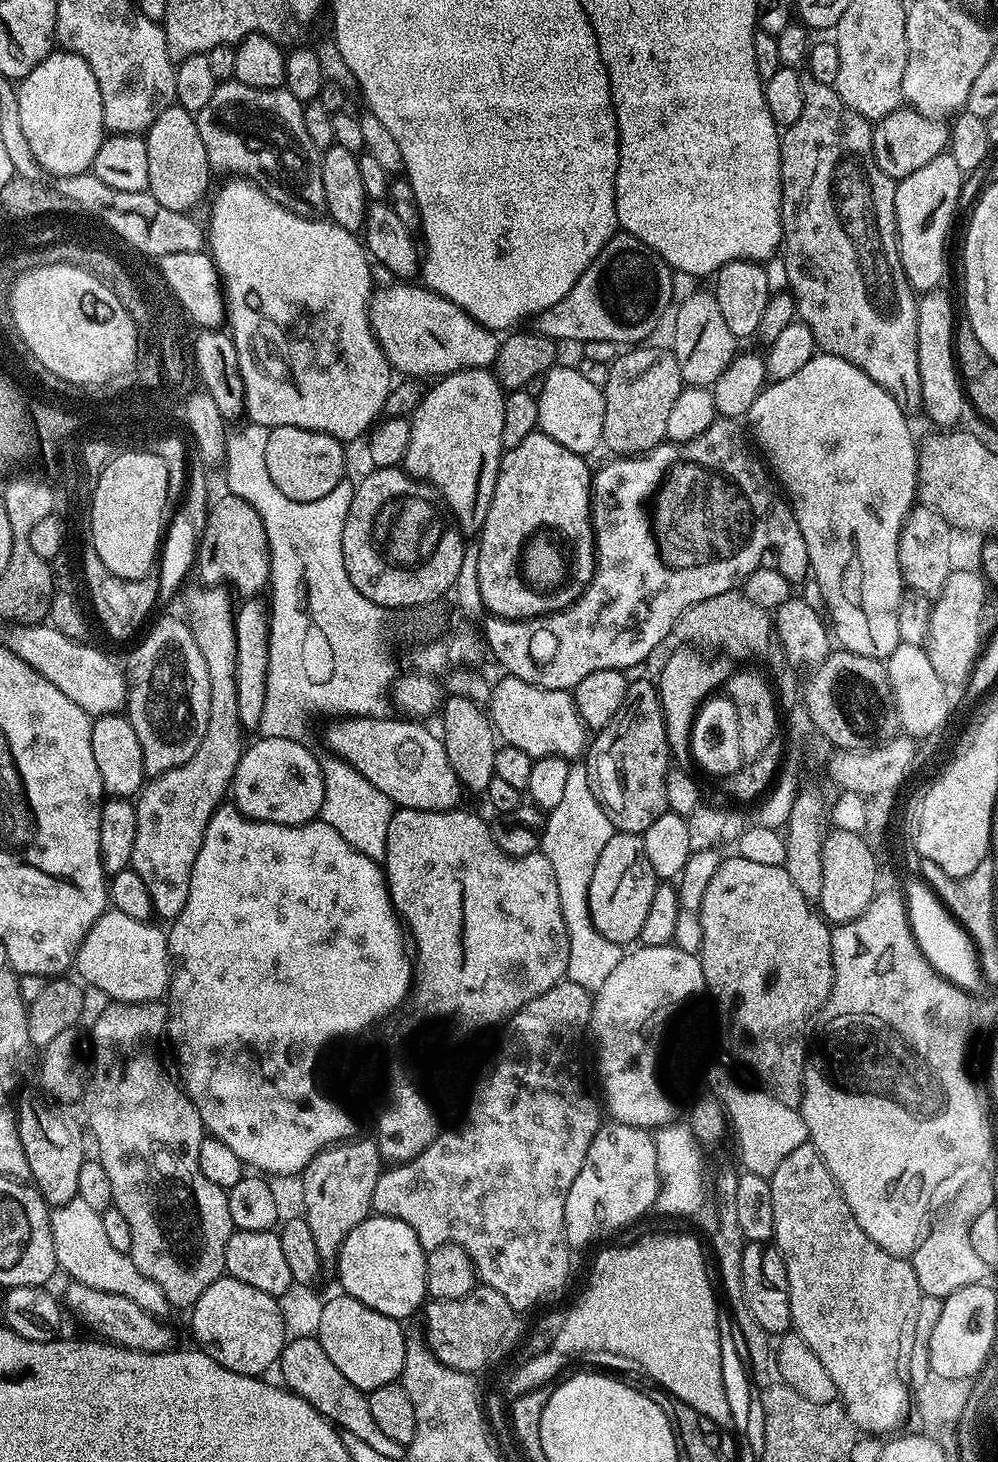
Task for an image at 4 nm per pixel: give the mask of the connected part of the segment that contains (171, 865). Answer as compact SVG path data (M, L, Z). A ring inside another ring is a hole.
M224 586L199 587L188 596L187 619L194 634L194 642L198 642L198 650L202 650L202 659L206 662L207 672L210 673L210 722L206 722L206 734L202 734L202 742L194 752L194 758L145 783L134 800L138 814L138 834L134 837L134 854L130 868L146 884L154 913L157 917L161 916L165 922L171 922L178 914L182 914L182 906L186 906L186 898L190 898L190 874L194 870L194 858L198 858L198 850L202 850L202 838L206 834L210 818L229 795L234 770L238 770L238 762L246 747L246 734L238 718L236 625L234 603L232 604L234 596Z

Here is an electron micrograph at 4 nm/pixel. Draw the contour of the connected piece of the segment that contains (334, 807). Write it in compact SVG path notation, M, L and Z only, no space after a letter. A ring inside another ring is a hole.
M328 758L323 761L324 769L324 802L321 808L324 823L334 826L354 850L366 854L366 858L377 862L383 861L386 854L386 834L392 821L394 805L382 790L370 786L358 770L339 758Z

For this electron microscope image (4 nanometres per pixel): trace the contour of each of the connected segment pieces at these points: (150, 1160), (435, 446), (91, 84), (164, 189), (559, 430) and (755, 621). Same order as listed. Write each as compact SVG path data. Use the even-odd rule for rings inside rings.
M112 1002L108 1009L103 1012L102 1018L98 1019L97 1024L90 1030L92 1044L96 1047L96 1057L90 1064L90 1083L86 1088L86 1105L88 1104L88 1124L92 1127L92 1136L96 1139L96 1148L98 1159L102 1166L106 1166L106 1174L110 1177L110 1194L112 1195L113 1205L122 1210L122 1215L130 1225L130 1242L132 1251L130 1253L134 1266L150 1278L150 1282L156 1282L166 1294L166 1298L175 1309L191 1309L193 1304L202 1298L202 1290L210 1286L215 1280L225 1275L224 1255L226 1254L226 1242L230 1242L233 1234L232 1223L230 1222L230 1206L228 1205L228 1194L225 1189L214 1186L206 1174L202 1174L202 1166L198 1166L198 1150L206 1138L206 1129L202 1118L198 1114L196 1104L189 1098L184 1091L181 1081L175 1075L168 1073L168 1068L164 1065L164 1056L160 1053L160 1039L165 1039L168 1031L168 1022L170 1012L163 1003L146 1003L146 1004L123 1004Z
M487 367L452 372L439 377L433 384L436 385L425 391L420 404L411 412L410 440L404 451L402 467L409 476L431 484L438 496L440 492L439 499L446 505L447 511L456 522L456 527L465 537L475 537L486 522L486 514L494 498L500 457L505 451L500 435L506 392L497 380L495 372Z
M53 50L46 59L28 70L19 81L16 89L22 130L30 142L34 158L38 160L49 176L76 175L89 171L100 149L100 143L106 139L106 129L102 118L102 90L94 70L77 52Z
M174 103L149 126L146 135L146 166L148 167L147 191L169 210L187 213L196 203L207 197L210 165L202 134L198 134L196 117Z
M553 366L543 374L542 394L536 397L538 402L538 428L546 433L558 446L574 454L587 457L602 444L602 418L606 414L604 393L586 378L582 378L579 367L560 368Z
M738 590L718 594L714 598L700 600L684 609L674 625L675 639L680 642L704 642L710 648L717 648L729 661L752 662L755 656L760 656L768 647L774 644L774 616L771 611L762 614L754 602L746 602L746 596L738 598Z

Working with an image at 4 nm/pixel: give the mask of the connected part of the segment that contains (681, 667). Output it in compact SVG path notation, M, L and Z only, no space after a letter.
M692 646L676 647L680 648L674 649L669 654L665 664L660 668L658 691L660 694L662 714L666 722L666 738L672 751L672 759L677 765L684 766L690 760L694 718L698 714L701 704L706 699L706 693L703 692L704 688L699 684L700 678L705 676L708 680L716 680L720 675L723 677L725 675L725 661L723 659L720 659L721 661L711 660L708 656L702 656L700 653L695 652L694 649L696 648Z

